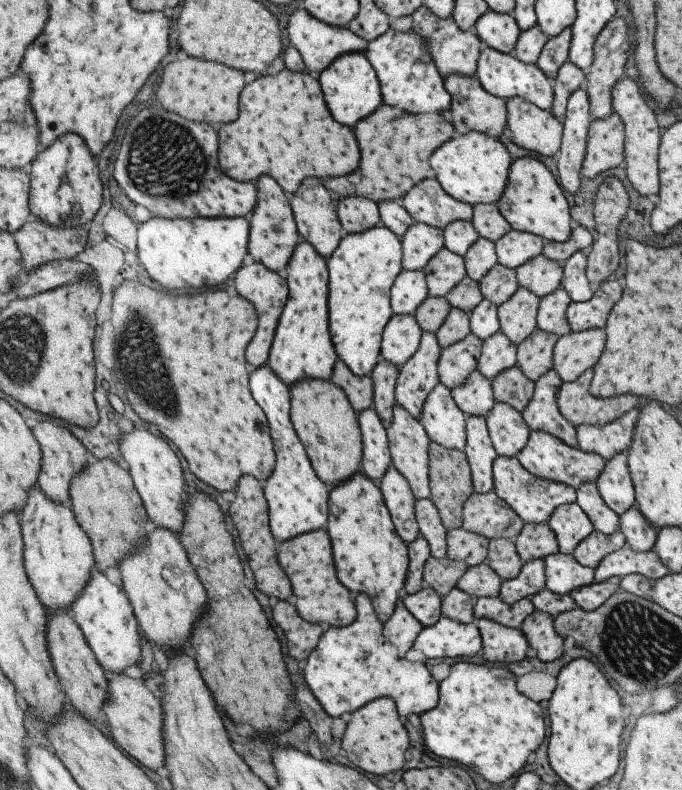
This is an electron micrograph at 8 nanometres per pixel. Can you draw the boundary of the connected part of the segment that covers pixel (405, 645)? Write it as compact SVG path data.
M402 598L396 603L394 612L389 616L388 621L383 624L383 633L388 642L399 648L401 657L413 647L416 637L423 629L423 624L410 614Z

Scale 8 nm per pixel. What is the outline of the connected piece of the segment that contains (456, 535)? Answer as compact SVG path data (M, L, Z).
M463 527L447 531L447 556L466 562L468 567L488 560L489 540Z

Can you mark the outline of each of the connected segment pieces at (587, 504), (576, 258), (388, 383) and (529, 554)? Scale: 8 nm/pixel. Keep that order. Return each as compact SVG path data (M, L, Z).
M585 482L577 488L576 502L588 515L593 527L601 533L612 534L619 529L620 517L604 502L597 483Z
M586 252L574 253L568 260L565 260L563 269L564 276L562 277L560 288L569 294L569 298L574 302L587 301L592 298L593 293L586 274Z
M380 358L371 372L374 383L373 407L382 419L385 428L392 422L393 408L396 405L395 386L399 368L391 362Z
M547 522L535 525L524 523L514 541L523 563L544 559L559 551L556 535Z

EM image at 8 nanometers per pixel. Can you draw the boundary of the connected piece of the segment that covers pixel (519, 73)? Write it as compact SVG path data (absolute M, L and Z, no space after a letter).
M483 46L474 74L485 91L507 101L512 97L522 97L541 109L551 110L553 105L553 83L539 69L537 63L526 64L519 61L514 54L504 54L496 49Z

